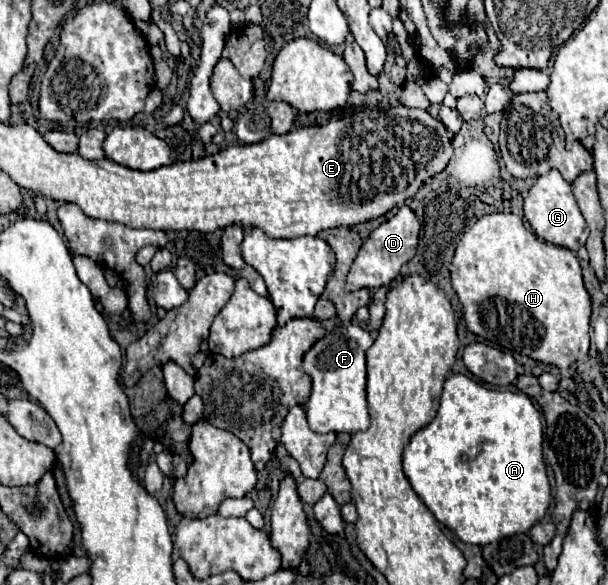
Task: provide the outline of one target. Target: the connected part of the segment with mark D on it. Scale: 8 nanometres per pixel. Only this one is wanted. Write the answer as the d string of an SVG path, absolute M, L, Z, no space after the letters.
M400 206L400 210L386 222L382 222L378 228L370 232L370 236L360 246L360 252L348 272L346 290L360 290L360 288L380 288L388 286L398 274L402 264L406 264L418 246L418 234L420 234L420 222L416 214L408 206Z

